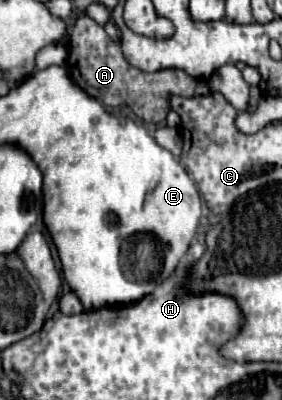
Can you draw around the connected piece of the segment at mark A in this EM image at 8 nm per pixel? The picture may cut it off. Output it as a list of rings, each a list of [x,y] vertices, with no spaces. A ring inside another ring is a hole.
[[[80,16],[70,32],[70,52],[68,52],[68,72],[72,80],[92,98],[100,100],[106,106],[126,104],[134,110],[138,118],[144,122],[158,124],[166,118],[170,110],[170,96],[208,96],[212,94],[210,84],[206,80],[190,78],[184,70],[158,70],[158,72],[142,72],[132,68],[120,48],[120,42],[112,40],[100,24],[96,24],[88,16]],[[146,76],[146,86],[144,86]]]

